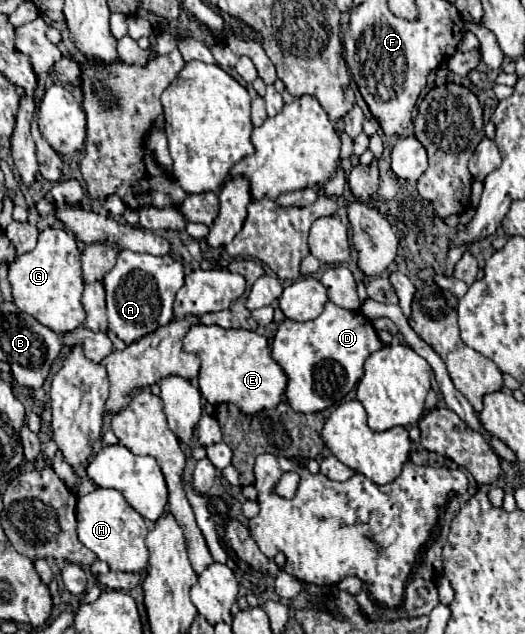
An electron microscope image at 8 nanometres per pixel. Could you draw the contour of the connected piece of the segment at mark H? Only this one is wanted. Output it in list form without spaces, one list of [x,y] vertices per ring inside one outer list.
[[[96,487],[94,491],[80,495],[76,503],[76,519],[82,545],[86,545],[100,561],[106,561],[112,571],[140,573],[148,565],[148,549],[144,545],[148,523],[116,489]]]

